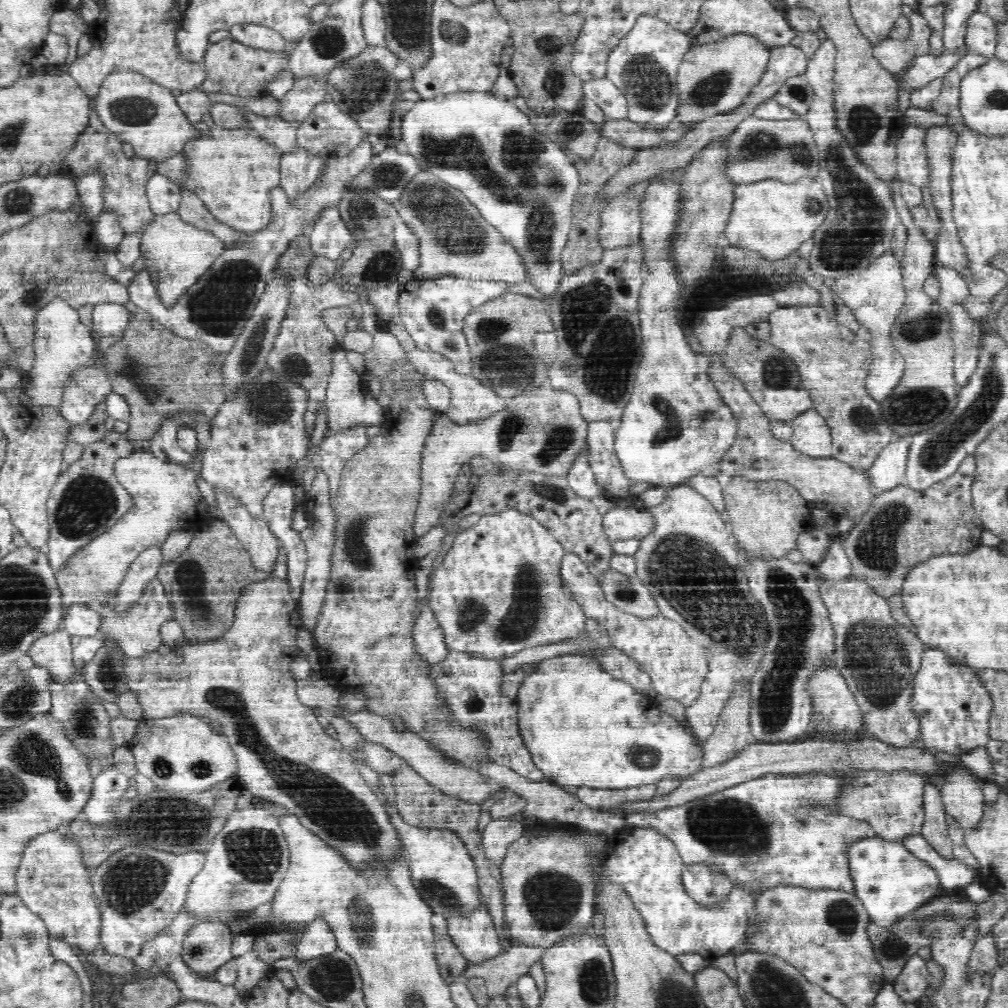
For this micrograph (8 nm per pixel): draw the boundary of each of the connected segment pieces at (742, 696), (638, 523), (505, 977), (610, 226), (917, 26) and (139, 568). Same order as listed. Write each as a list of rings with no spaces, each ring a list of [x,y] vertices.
[[[741,678],[736,679],[732,692],[728,695],[728,700],[724,701],[722,710],[720,711],[716,728],[710,739],[707,739],[704,744],[705,763],[703,768],[714,766],[718,762],[724,762],[728,758],[732,758],[738,750],[742,750],[750,742],[754,742],[754,733],[750,726],[750,716],[752,712],[753,696],[752,696],[751,679]]]
[[[617,505],[601,516],[602,534],[610,544],[631,539],[639,541],[650,525],[650,515],[637,506]]]
[[[512,944],[496,956],[475,963],[468,962],[458,981],[483,978],[489,996],[505,993],[521,976],[528,974],[530,966],[540,960],[543,952],[542,948]]]
[[[634,192],[614,197],[602,212],[600,240],[604,248],[630,244],[640,238],[642,217]]]
[[[910,7],[907,35],[904,38],[880,39],[873,44],[873,57],[882,69],[895,76],[910,68],[920,56],[929,54],[932,29],[922,8]]]
[[[162,545],[148,546],[146,550],[138,553],[129,564],[123,581],[118,585],[118,604],[121,608],[126,608],[126,604],[139,597],[145,582],[157,576],[163,562]]]

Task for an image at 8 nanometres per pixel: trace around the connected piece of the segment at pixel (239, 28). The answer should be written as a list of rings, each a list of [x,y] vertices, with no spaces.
[[[239,22],[230,26],[229,31],[237,41],[258,48],[281,49],[285,41],[281,32],[257,22]]]

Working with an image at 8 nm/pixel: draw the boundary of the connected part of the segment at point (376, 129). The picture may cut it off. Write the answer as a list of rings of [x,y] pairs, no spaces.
[[[386,44],[368,45],[358,56],[343,61],[327,75],[329,96],[336,99],[342,111],[351,115],[363,135],[378,135],[380,132],[388,130],[392,112],[391,105],[400,99],[399,81],[394,75],[399,61],[398,55]]]

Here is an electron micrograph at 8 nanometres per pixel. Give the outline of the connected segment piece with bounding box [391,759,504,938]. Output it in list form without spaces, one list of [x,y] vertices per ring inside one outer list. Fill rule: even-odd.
[[[404,759],[400,763],[400,768],[391,774],[391,778],[392,789],[394,789],[393,800],[404,822],[410,825],[453,832],[466,847],[467,853],[475,864],[480,896],[489,904],[490,912],[493,913],[494,923],[497,924],[498,934],[500,938],[503,938],[501,934],[502,922],[504,921],[502,892],[501,888],[498,887],[498,880],[494,878],[492,863],[485,857],[485,852],[482,849],[482,834],[480,833],[480,828],[478,828],[481,812],[480,804],[470,803],[467,800],[460,799],[460,797],[439,790],[436,786],[427,782],[424,776],[414,771]]]

